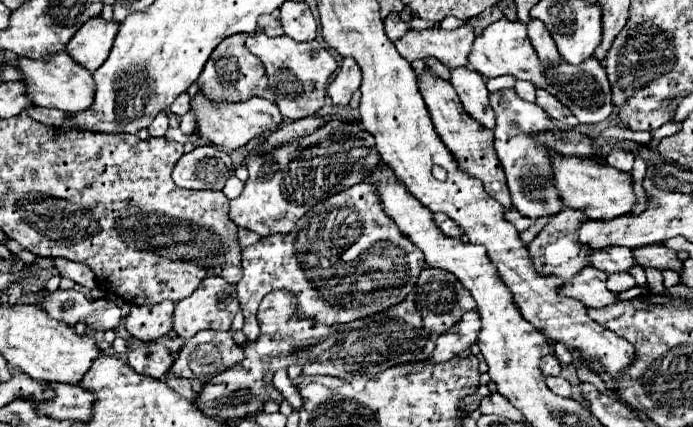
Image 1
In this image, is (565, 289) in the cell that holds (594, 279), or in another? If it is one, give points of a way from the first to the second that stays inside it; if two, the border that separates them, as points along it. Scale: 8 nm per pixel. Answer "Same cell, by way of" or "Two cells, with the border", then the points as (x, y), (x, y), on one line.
Same cell, by way of (594, 288)

